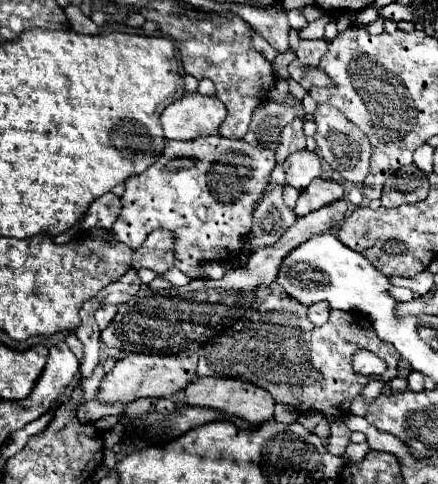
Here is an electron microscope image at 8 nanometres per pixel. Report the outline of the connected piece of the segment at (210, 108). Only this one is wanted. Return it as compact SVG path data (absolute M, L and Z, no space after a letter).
M184 93L182 99L176 99L162 111L160 123L168 139L196 139L216 135L224 117L226 107L222 107L220 99L200 93Z

